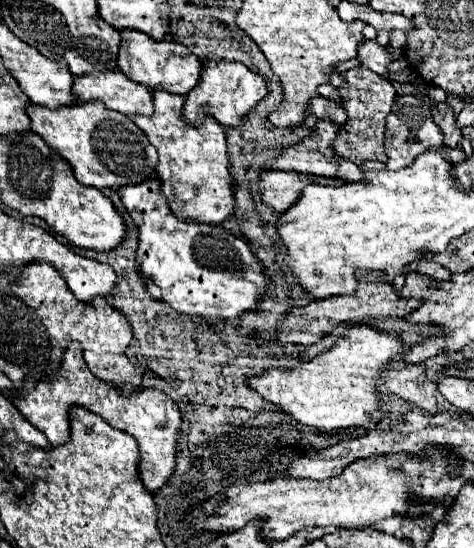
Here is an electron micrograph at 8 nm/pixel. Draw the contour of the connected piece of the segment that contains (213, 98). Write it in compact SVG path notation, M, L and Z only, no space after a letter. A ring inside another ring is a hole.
M206 60L204 66L202 66L200 84L190 92L190 96L186 96L182 114L186 112L186 106L188 106L188 104L196 104L196 120L194 120L192 126L200 126L206 116L214 116L224 128L236 128L236 130L238 130L238 128L242 128L244 122L246 122L246 118L242 120L242 116L244 116L244 98L252 98L252 96L258 96L258 94L260 94L262 100L264 100L264 98L268 96L268 86L266 86L266 82L264 82L262 76L250 72L244 64L240 64L240 62L226 62L226 60L220 60L220 62L218 62L218 60Z

